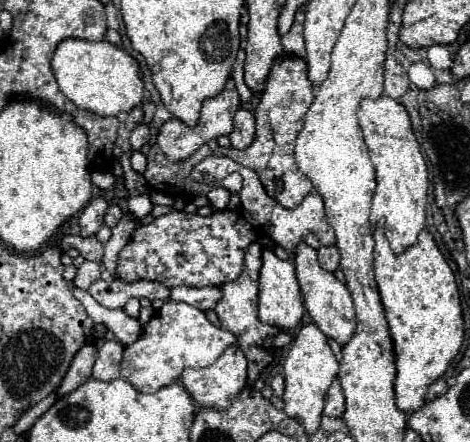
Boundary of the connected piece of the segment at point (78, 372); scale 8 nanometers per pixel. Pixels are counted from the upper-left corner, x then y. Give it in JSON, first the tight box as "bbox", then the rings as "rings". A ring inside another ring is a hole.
{"bbox":[56,340,98,396],"rings":[[[90,340],[78,350],[78,354],[74,356],[74,360],[72,360],[72,364],[70,364],[70,368],[68,368],[62,384],[60,384],[60,388],[56,390],[58,396],[70,394],[72,390],[76,390],[80,384],[84,384],[84,382],[90,378],[96,350],[98,350],[96,344],[90,342]]]}

